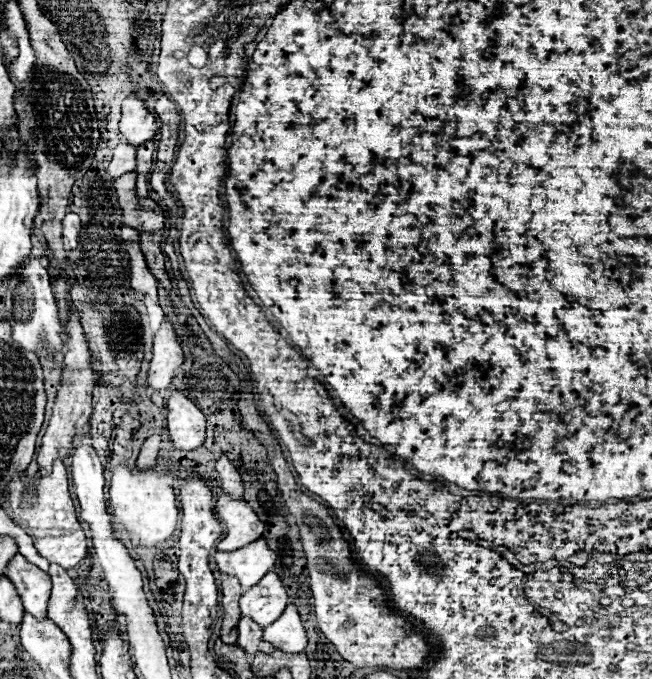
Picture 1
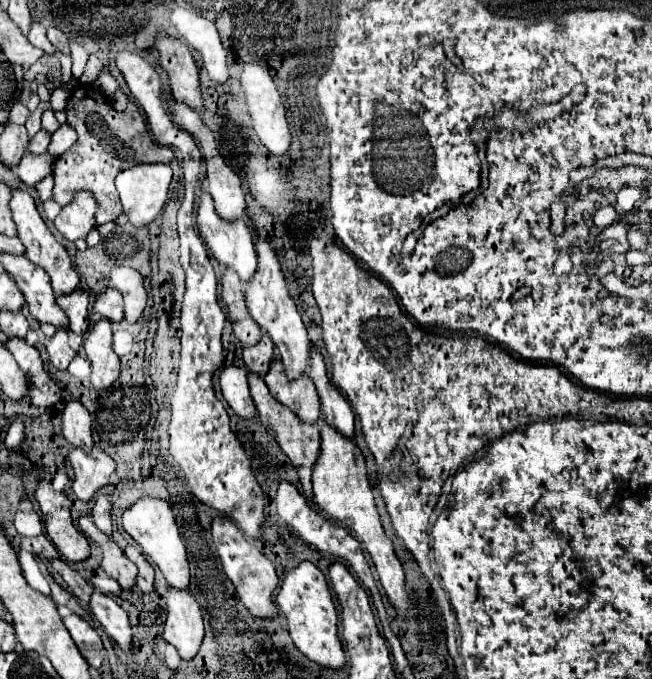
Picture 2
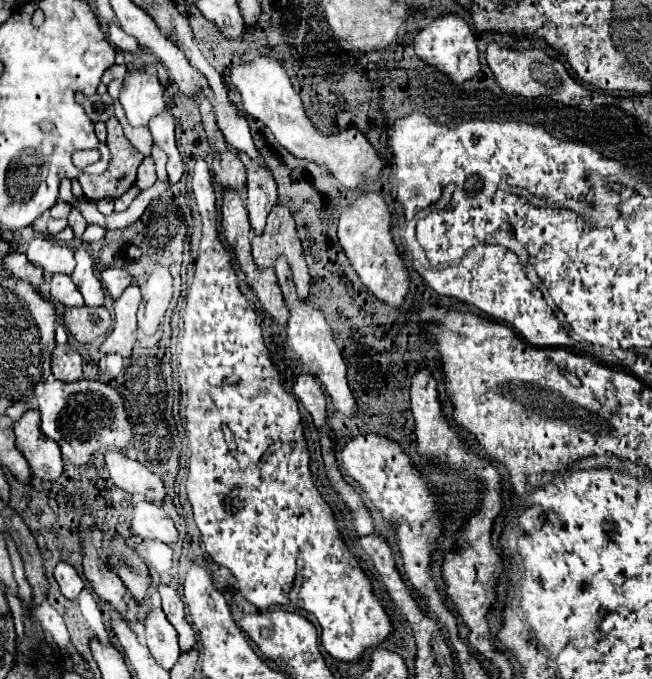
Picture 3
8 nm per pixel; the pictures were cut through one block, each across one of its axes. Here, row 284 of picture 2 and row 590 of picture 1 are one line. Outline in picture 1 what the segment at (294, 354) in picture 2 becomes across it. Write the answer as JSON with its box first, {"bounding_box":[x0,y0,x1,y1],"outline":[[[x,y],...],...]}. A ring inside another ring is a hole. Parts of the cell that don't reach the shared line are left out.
{"bounding_box":[240,572,288,628],"outline":[[[268,572],[252,590],[246,590],[240,598],[240,610],[250,616],[262,628],[272,624],[288,606],[286,588],[282,586],[276,572]]]}

